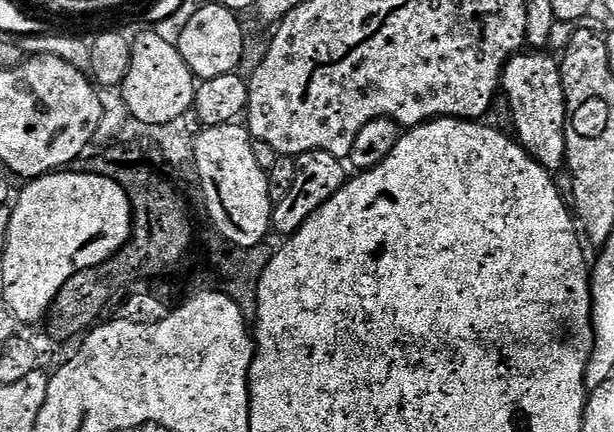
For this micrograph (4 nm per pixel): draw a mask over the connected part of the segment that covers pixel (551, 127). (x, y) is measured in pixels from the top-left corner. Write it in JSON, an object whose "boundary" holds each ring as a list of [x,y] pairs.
{"boundary":[[[521,52],[504,65],[502,94],[508,97],[512,109],[515,137],[528,155],[550,172],[563,171],[567,156],[568,108],[564,99],[561,63],[548,52]]]}

